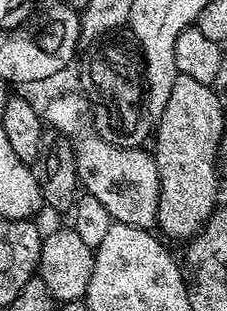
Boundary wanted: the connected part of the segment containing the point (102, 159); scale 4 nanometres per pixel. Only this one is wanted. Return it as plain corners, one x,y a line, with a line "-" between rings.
82,94
59,95
56,99
48,101
47,108
44,106
41,114
44,124
63,134
74,147
76,173
79,175
79,183
85,188
86,194
97,197
97,201
101,201
101,205
109,209
114,222
151,231
159,222
159,178
154,154
150,150
143,151
144,149
139,147
118,147
100,137
91,117
91,107

